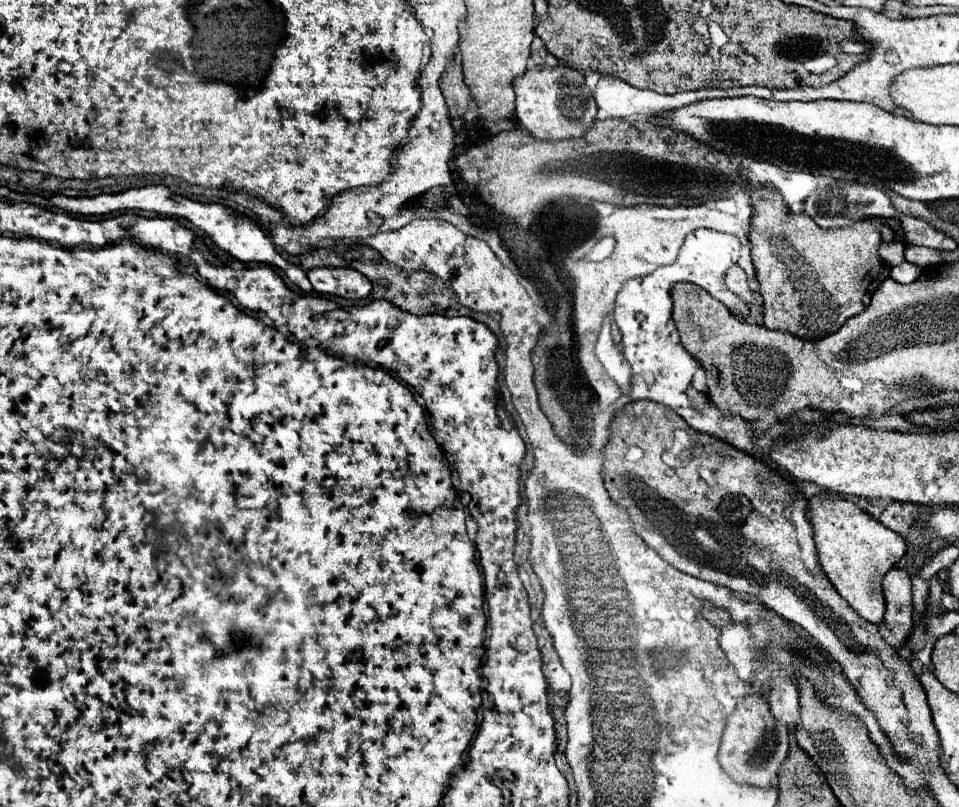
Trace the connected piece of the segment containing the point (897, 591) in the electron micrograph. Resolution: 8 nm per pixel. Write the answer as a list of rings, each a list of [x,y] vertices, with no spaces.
[[[890,569],[884,577],[884,595],[886,595],[886,615],[888,623],[886,641],[890,645],[904,645],[908,631],[912,631],[912,583],[910,575],[904,569]]]

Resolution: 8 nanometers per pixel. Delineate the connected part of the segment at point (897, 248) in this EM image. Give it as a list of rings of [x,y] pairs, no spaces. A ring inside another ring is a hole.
[[[892,241],[892,243],[882,243],[880,247],[880,257],[888,263],[888,265],[898,265],[904,261],[904,245],[900,241]]]

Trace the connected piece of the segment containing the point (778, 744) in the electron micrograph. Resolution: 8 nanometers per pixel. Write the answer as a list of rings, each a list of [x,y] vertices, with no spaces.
[[[752,695],[740,701],[736,711],[728,717],[718,761],[726,775],[736,783],[754,787],[776,787],[776,775],[788,755],[788,743],[790,733],[774,721],[766,699],[760,695]]]

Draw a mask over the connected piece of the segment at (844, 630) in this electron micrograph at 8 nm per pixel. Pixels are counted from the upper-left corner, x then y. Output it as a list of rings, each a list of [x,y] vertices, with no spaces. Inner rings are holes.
[[[632,401],[616,411],[602,455],[602,477],[610,499],[628,511],[634,531],[652,549],[676,569],[734,591],[750,593],[780,617],[804,627],[842,665],[862,703],[872,711],[880,729],[890,739],[894,753],[922,771],[940,765],[940,737],[916,673],[882,639],[876,625],[870,625],[850,609],[822,569],[818,569],[812,529],[806,519],[808,501],[800,493],[788,491],[788,481],[782,475],[726,441],[690,429],[678,413],[656,401]]]

